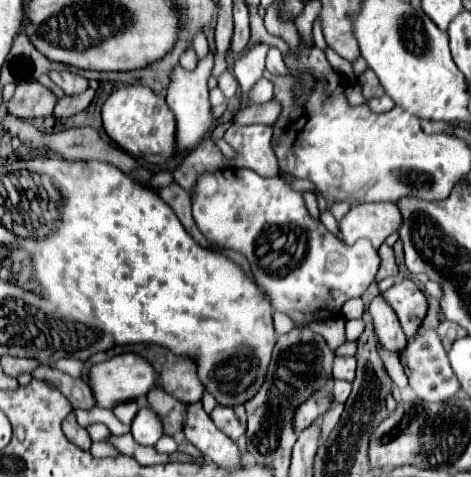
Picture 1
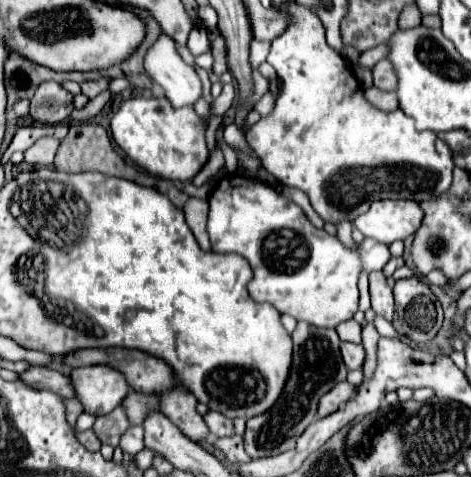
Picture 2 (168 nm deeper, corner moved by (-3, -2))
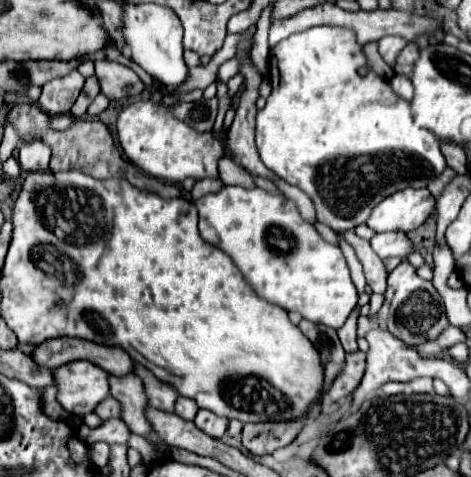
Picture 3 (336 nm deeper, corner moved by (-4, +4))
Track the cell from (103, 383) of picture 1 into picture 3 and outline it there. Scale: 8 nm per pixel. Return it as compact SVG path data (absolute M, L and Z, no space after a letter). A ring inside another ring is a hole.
M87 360L59 366L57 370L53 370L53 376L59 404L75 416L85 416L93 412L93 408L105 396L109 396L107 372Z

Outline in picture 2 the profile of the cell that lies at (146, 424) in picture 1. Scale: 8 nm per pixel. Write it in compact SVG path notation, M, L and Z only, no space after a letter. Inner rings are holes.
M130 426L122 440L120 440L120 448L126 452L126 454L132 454L136 456L142 448L144 448L144 428L142 426Z

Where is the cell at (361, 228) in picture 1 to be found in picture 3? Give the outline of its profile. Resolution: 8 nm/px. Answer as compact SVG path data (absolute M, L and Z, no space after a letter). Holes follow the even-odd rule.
M405 188L375 206L367 226L371 226L375 232L411 232L429 218L433 208L435 198L427 188Z

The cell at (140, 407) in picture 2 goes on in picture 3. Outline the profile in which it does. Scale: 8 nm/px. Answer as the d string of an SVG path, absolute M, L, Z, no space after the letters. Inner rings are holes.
M109 396L109 398L105 398L105 402L97 404L95 414L99 418L103 418L103 420L107 420L107 418L119 418L119 402Z

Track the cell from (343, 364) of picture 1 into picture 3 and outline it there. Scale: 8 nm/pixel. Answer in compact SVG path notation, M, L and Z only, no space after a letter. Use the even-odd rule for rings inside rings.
M355 308L353 314L349 314L347 322L337 330L339 340L341 340L343 348L345 348L345 352L357 352L357 334L355 334L357 318L359 318L359 308Z

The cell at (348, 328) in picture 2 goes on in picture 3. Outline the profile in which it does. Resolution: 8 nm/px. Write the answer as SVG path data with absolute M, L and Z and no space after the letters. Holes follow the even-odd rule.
M401 262L389 274L389 286L384 296L383 305L375 317L359 316L357 320L358 337L365 337L369 330L380 328L401 338L405 344L421 344L425 340L437 340L439 334L449 326L441 296L437 294L431 282L417 276L415 268L409 262Z

